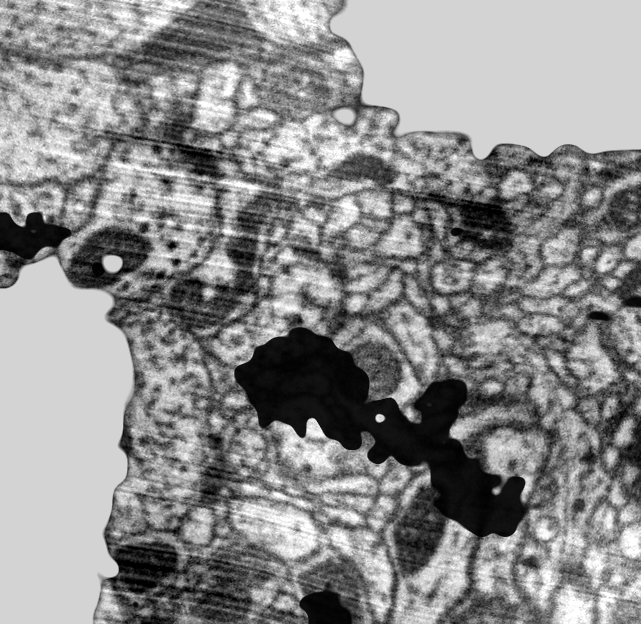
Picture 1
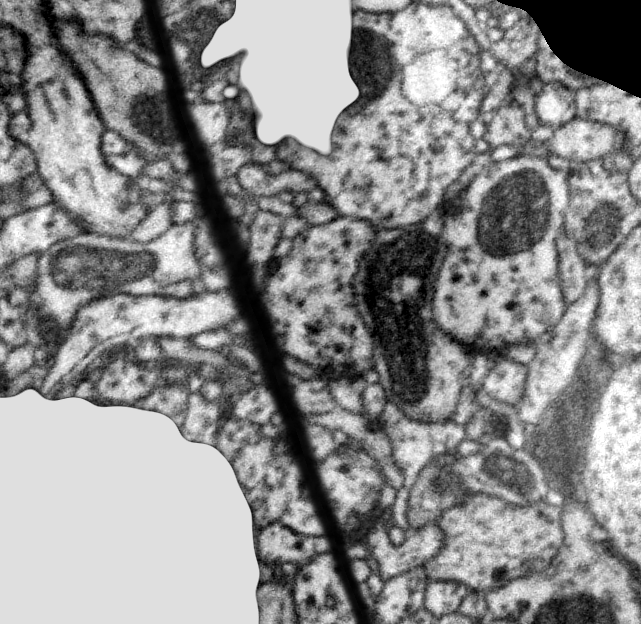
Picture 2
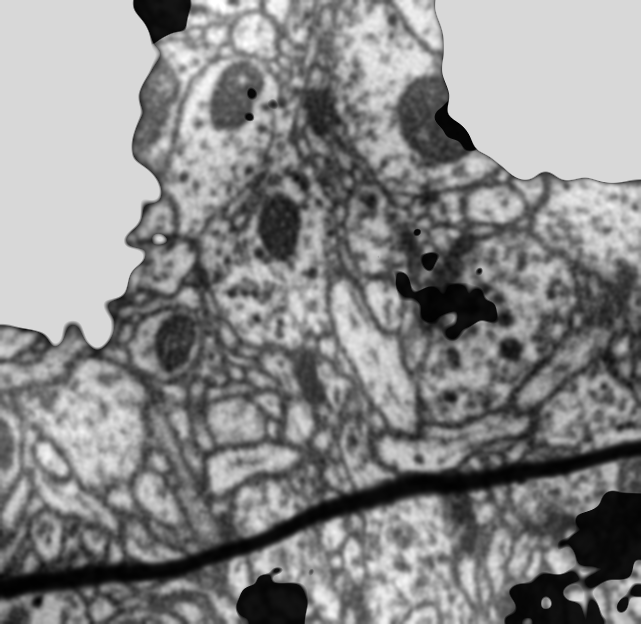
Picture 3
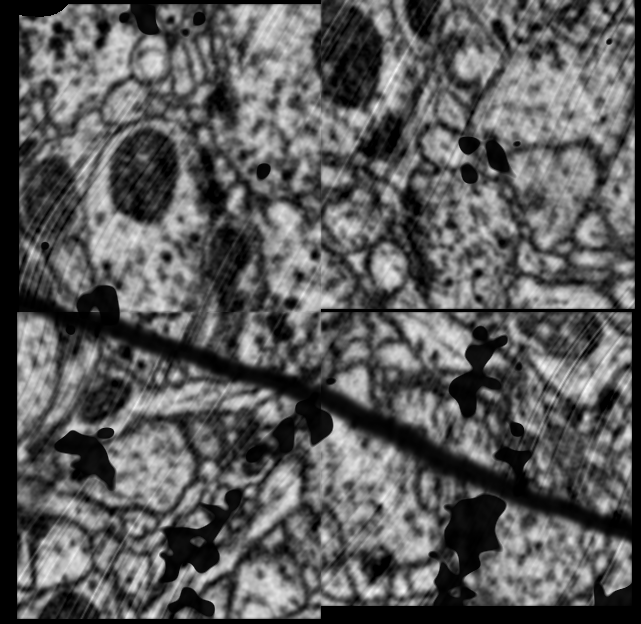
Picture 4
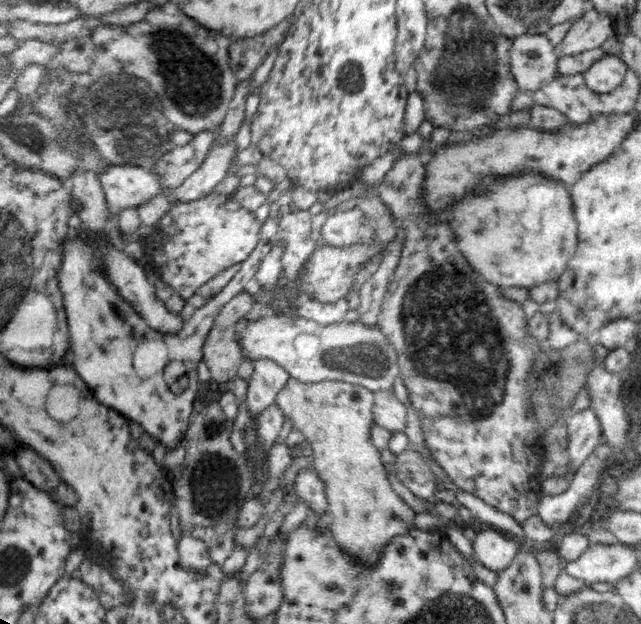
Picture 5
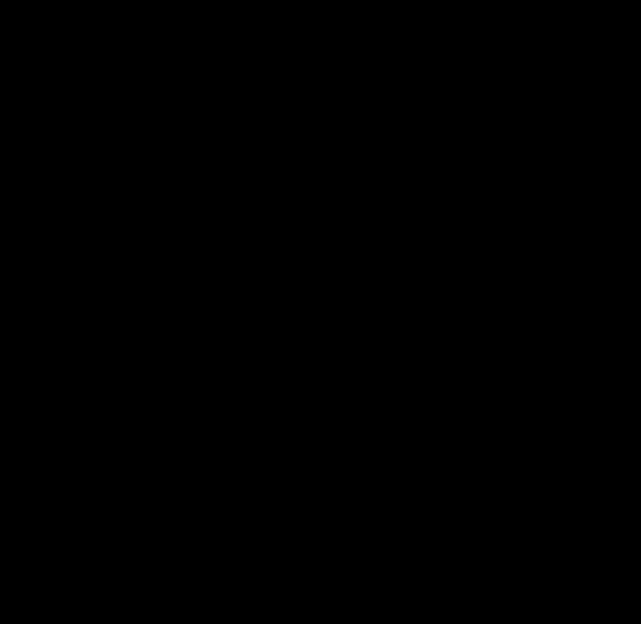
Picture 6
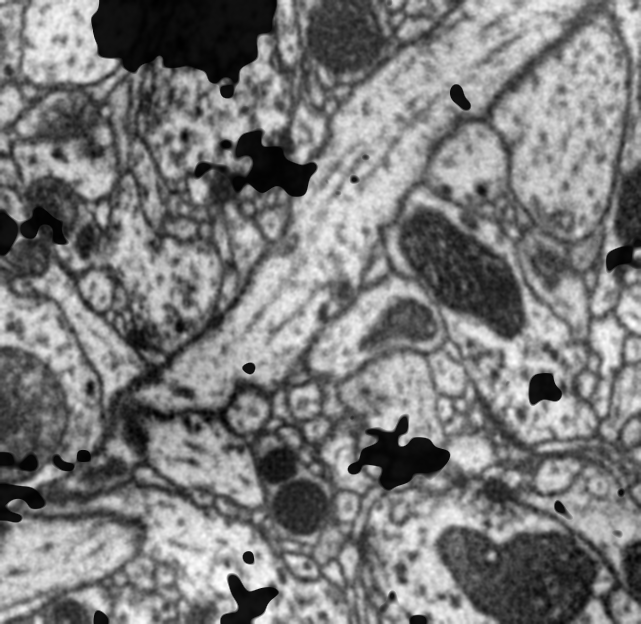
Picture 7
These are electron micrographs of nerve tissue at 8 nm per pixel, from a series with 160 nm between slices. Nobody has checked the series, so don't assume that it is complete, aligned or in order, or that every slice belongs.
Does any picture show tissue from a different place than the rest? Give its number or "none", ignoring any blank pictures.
none

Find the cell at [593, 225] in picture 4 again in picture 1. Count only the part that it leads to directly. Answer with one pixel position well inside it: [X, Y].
[363, 548]

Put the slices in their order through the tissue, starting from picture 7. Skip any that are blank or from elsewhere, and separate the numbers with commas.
7, 5, 1, 2, 4, 3

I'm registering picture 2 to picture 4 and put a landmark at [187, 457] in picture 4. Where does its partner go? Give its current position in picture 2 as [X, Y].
[408, 521]

